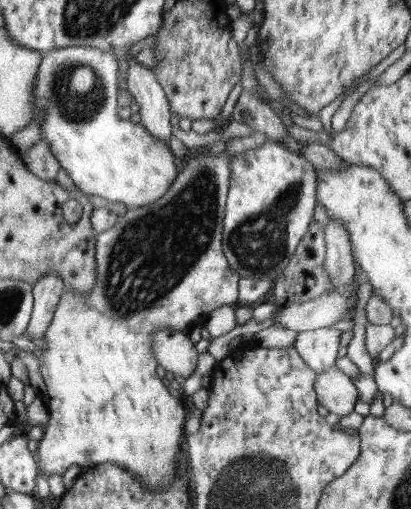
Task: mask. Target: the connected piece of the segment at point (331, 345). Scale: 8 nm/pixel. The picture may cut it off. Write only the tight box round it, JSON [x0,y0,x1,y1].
[295,328,341,374]

